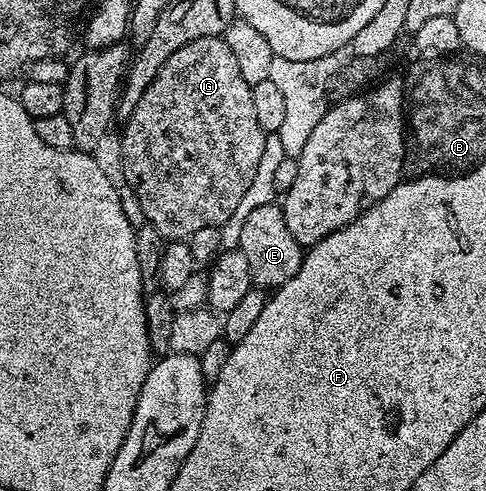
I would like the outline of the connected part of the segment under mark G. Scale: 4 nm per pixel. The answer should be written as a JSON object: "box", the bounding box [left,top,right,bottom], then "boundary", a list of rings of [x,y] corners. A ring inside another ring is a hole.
{"box":[121,35,267,241],"boundary":[[[212,35],[203,37],[199,41],[191,41],[187,45],[183,45],[183,49],[171,53],[171,57],[167,57],[163,69],[159,69],[159,73],[155,73],[151,85],[147,85],[143,97],[139,97],[139,105],[135,105],[135,109],[129,114],[128,119],[124,120],[125,136],[121,139],[121,171],[125,174],[123,183],[124,186],[132,189],[135,197],[139,197],[139,205],[143,205],[145,221],[160,233],[162,239],[185,241],[199,229],[220,228],[231,217],[231,213],[235,213],[239,200],[242,199],[243,193],[247,193],[251,181],[255,181],[255,173],[259,169],[259,161],[263,157],[263,145],[267,132],[261,128],[259,120],[255,117],[255,105],[251,101],[252,92],[253,88],[249,86],[249,83],[243,81],[243,73],[239,73],[239,65],[235,62],[231,49],[227,49],[225,38]]]}

